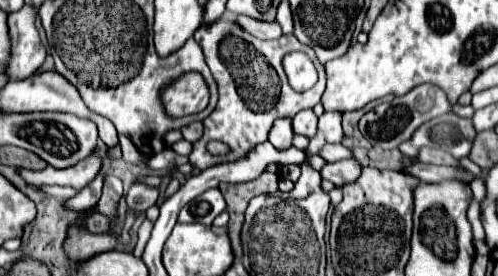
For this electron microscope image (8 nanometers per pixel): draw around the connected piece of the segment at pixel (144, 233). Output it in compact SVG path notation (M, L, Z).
M145 219L143 223L141 223L141 227L139 227L139 239L137 239L137 243L135 243L135 249L133 249L133 255L135 257L141 257L141 253L143 253L143 247L145 247L145 243L149 241L149 237L151 237L151 231L153 231L153 221L149 221L149 219Z

